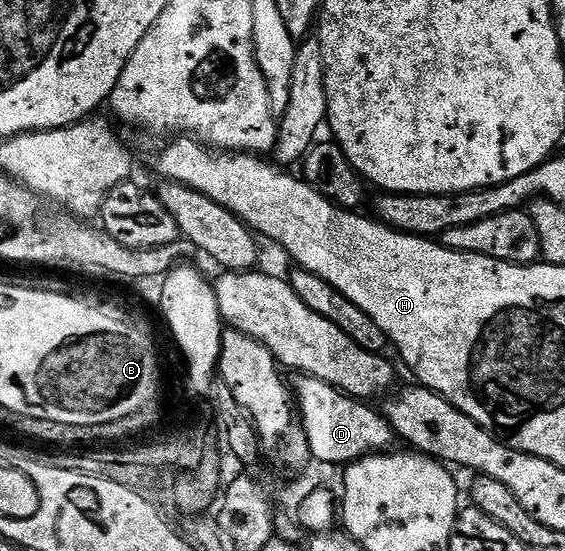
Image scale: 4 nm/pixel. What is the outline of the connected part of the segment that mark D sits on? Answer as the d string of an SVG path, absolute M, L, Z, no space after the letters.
M297 374L295 378L291 380L290 387L308 439L308 453L313 460L347 465L363 459L365 455L382 453L389 448L388 442L394 439L394 432L377 408L375 411L367 402L345 395L337 387L313 375Z

